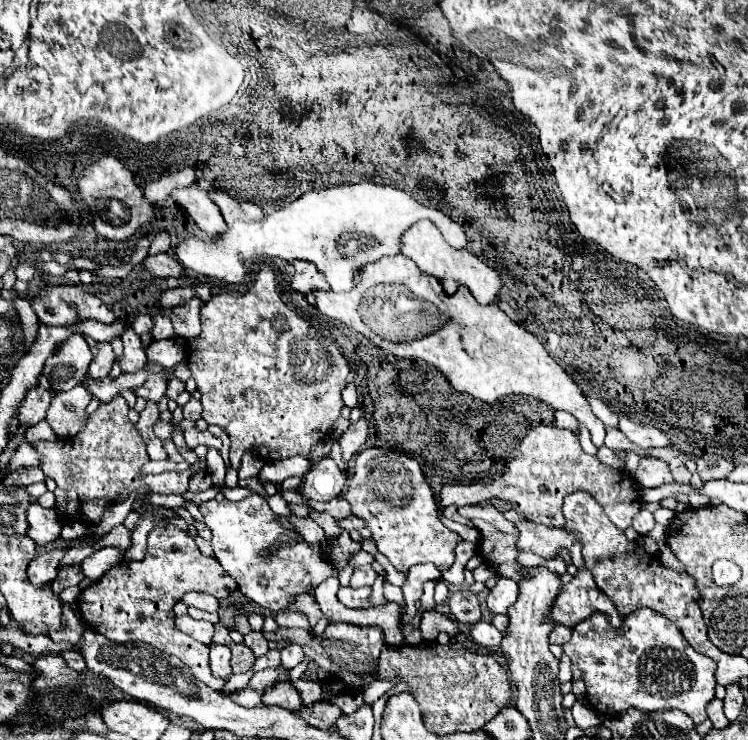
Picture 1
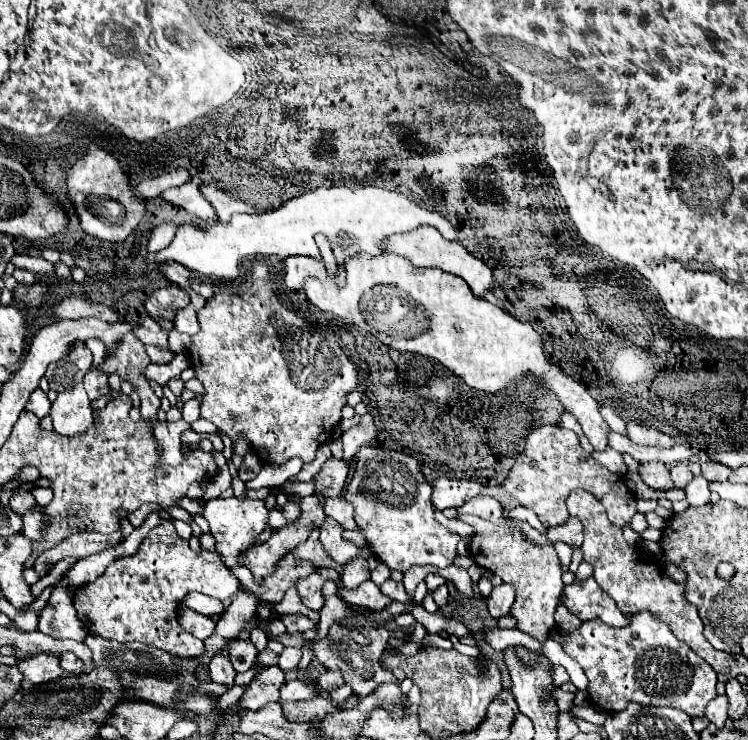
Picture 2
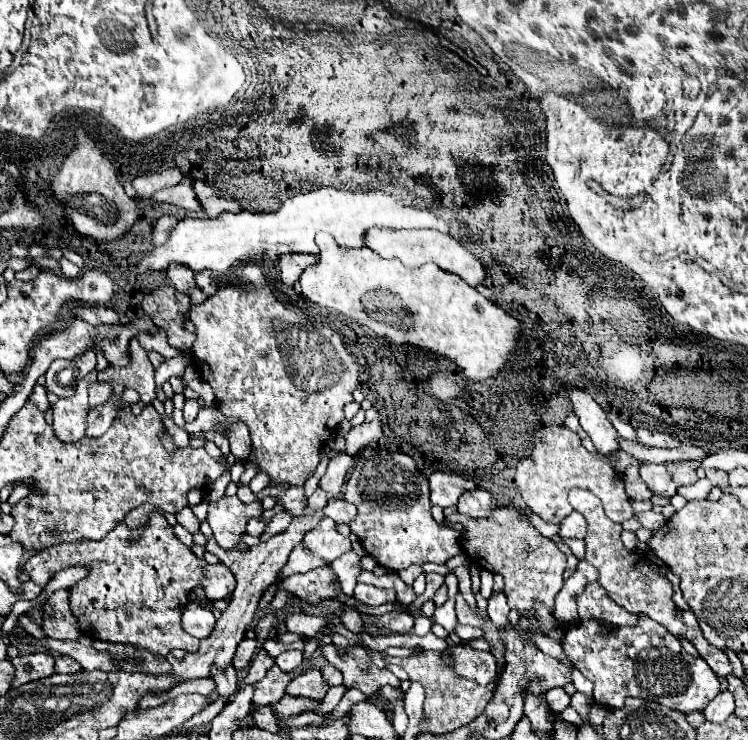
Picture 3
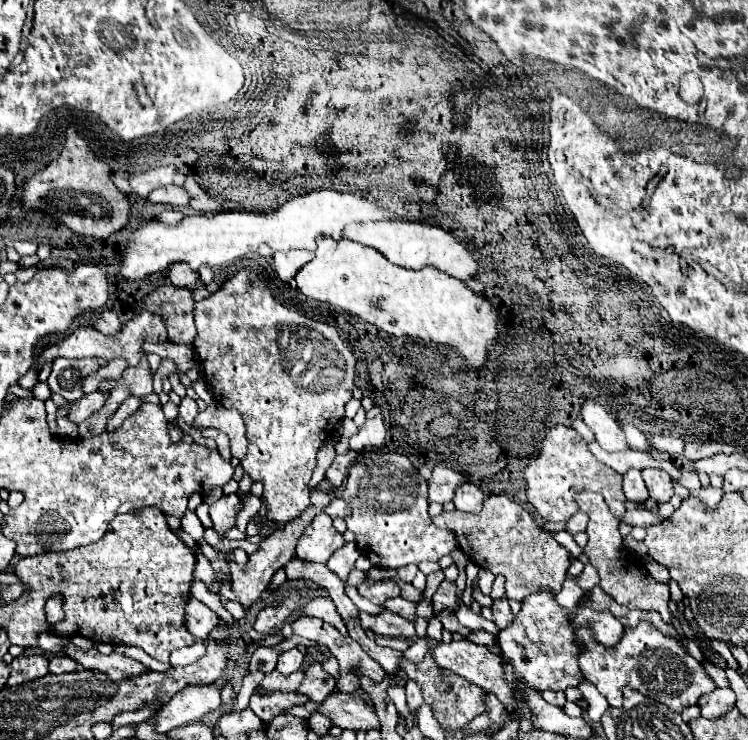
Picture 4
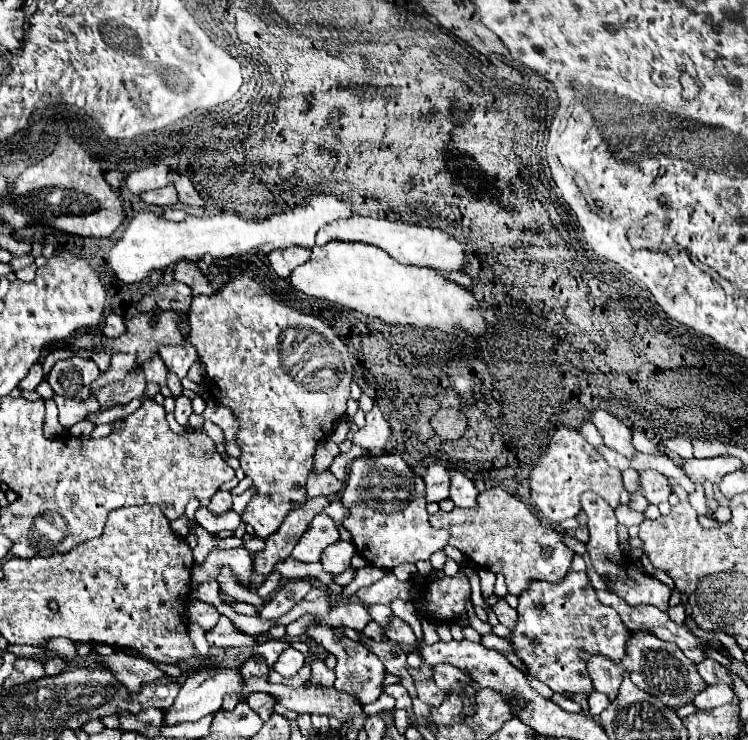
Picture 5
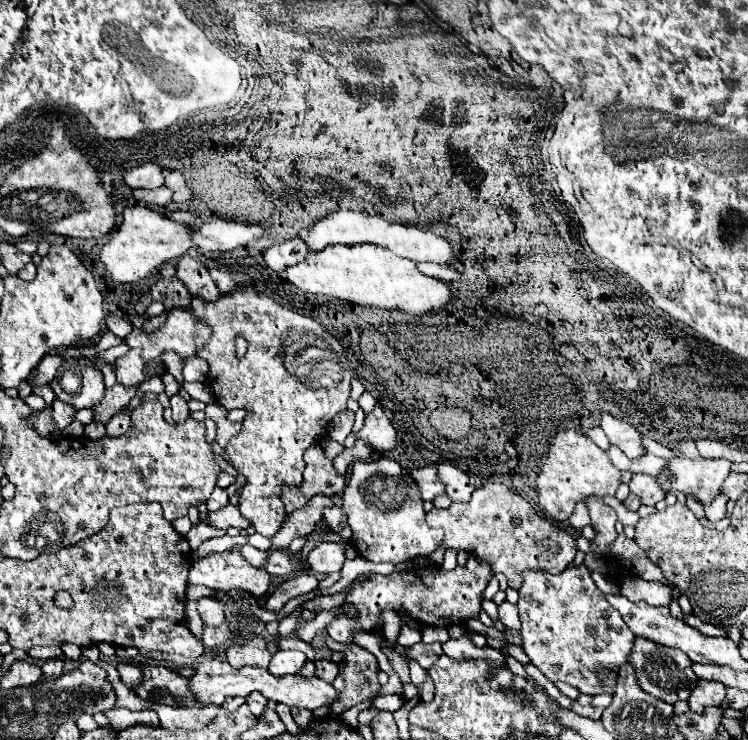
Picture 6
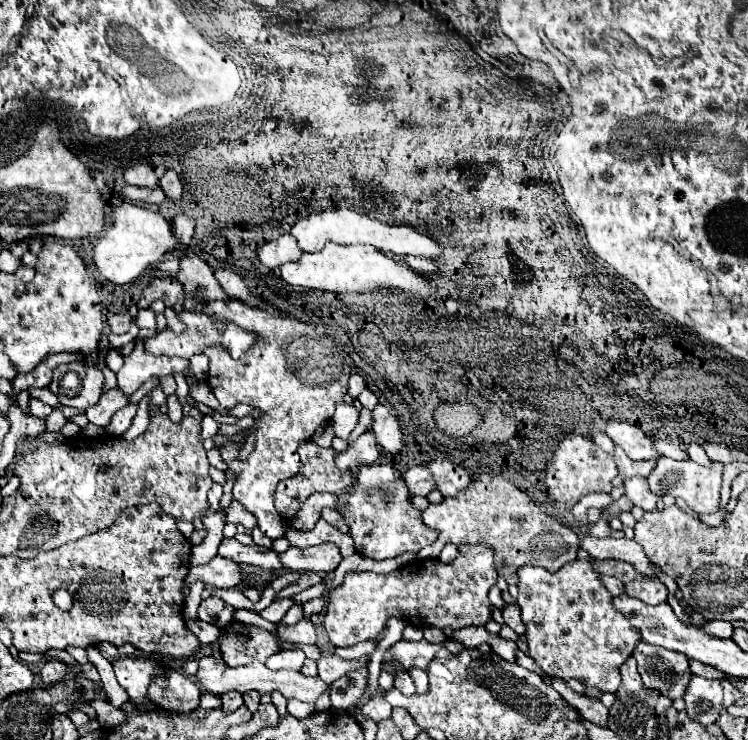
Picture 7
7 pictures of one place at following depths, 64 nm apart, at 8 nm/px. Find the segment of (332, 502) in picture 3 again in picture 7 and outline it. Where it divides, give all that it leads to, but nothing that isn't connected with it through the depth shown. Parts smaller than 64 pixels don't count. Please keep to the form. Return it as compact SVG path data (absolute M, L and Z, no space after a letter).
M324 508L322 518L324 518L330 526L334 526L334 528L338 528L338 530L344 530L344 520L342 520L342 516L340 516L338 510L334 510L334 508Z

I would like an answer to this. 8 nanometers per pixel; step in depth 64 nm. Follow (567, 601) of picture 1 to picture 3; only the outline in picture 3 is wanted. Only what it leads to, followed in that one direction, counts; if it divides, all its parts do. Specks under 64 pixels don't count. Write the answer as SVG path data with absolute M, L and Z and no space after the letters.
M590 582L582 594L576 596L578 604L578 616L582 620L604 620L614 626L632 626L636 624L638 616L624 612L606 592L598 582Z

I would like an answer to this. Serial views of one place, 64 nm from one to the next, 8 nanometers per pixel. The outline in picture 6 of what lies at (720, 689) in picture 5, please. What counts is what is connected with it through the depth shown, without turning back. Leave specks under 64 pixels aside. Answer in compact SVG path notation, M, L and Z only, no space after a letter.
M700 680L700 684L692 690L692 696L688 698L692 712L704 712L706 706L720 706L726 698L726 686L720 682L708 682Z

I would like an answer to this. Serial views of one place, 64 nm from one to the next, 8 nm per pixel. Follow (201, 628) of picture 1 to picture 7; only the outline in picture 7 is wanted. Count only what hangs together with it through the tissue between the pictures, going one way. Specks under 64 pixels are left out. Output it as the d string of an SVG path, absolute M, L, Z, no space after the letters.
M206 598L206 600L202 600L202 604L198 608L198 614L200 614L202 622L224 628L232 620L234 608L226 602L222 602L220 598Z

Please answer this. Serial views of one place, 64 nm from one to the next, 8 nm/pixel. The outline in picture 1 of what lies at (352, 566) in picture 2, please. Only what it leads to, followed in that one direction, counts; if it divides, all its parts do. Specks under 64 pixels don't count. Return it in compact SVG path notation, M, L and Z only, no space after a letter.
M358 566L358 568L354 568L354 574L352 574L352 582L350 582L350 586L352 586L352 588L372 586L376 578L378 578L378 574L372 570L372 566Z

